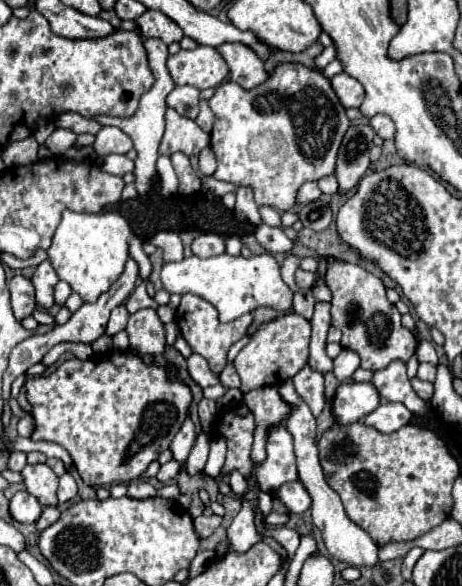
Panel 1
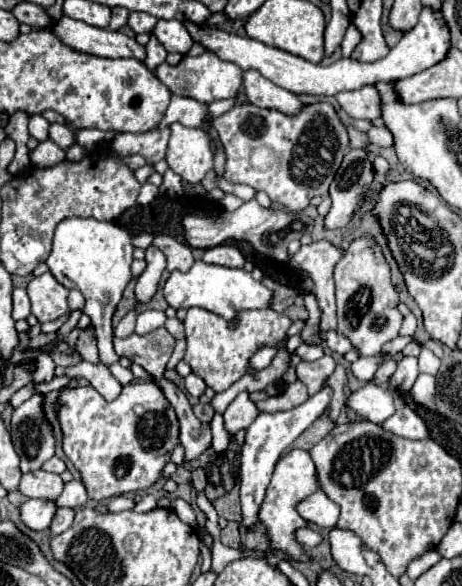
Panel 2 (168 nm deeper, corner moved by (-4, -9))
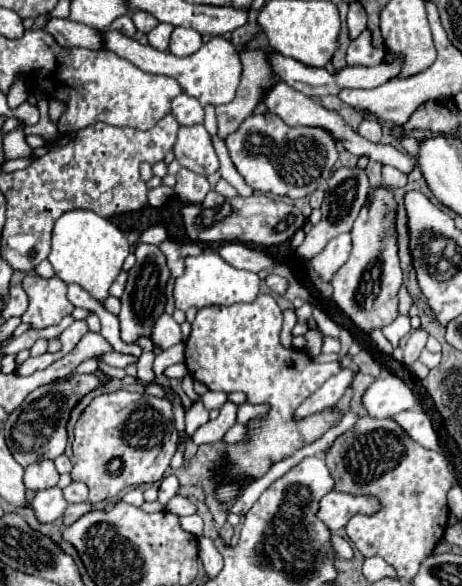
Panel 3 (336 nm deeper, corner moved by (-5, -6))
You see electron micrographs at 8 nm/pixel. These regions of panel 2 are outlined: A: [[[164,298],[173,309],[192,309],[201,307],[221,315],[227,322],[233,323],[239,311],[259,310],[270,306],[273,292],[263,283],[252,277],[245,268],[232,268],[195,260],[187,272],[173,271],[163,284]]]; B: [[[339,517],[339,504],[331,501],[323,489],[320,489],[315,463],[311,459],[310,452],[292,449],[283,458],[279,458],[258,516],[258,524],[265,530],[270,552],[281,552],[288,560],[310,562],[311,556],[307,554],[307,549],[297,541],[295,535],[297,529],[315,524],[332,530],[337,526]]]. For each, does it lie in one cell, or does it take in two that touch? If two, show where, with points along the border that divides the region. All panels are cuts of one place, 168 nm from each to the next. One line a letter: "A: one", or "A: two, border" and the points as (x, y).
A: one
B: two, border (319, 488), (296, 507), (296, 511), (311, 524)

